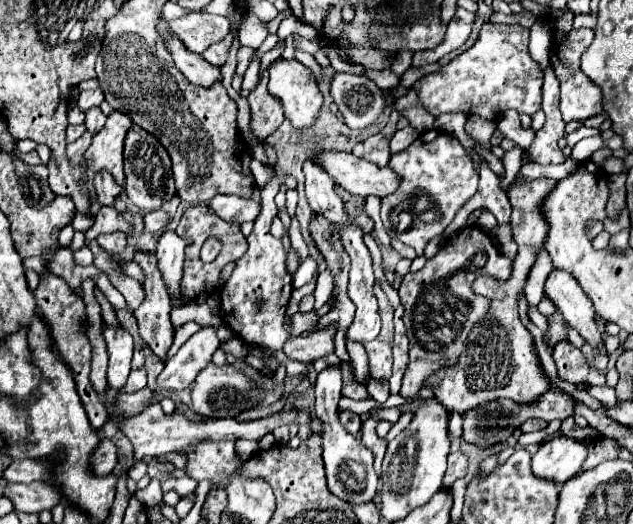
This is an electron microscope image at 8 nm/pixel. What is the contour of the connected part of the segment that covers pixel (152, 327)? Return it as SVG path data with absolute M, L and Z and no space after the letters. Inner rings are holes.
M138 251L134 261L146 273L144 283L144 301L134 311L134 317L140 327L140 337L150 345L150 349L166 361L168 349L174 341L174 329L170 323L170 297L166 295L166 285L162 283L162 275L158 275L158 265L152 253Z

